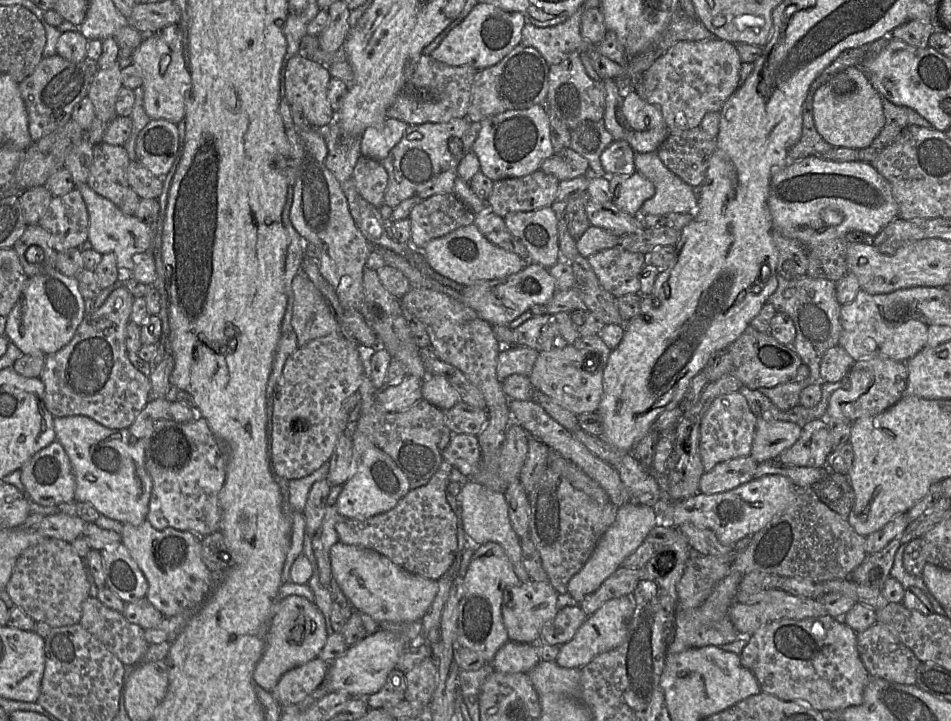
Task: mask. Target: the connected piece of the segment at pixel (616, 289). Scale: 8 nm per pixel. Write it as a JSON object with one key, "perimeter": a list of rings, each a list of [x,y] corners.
{"perimeter":[[[619,246],[599,251],[587,258],[603,288],[616,298],[640,294],[640,275],[646,256]]]}

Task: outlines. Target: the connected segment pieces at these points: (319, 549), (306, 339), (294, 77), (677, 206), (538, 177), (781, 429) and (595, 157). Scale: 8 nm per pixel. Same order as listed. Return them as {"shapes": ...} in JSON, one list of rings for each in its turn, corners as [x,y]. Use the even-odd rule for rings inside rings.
{"shapes":[[[[327,505],[321,526],[312,538],[313,553],[317,561],[319,579],[323,586],[333,585],[330,549],[339,541],[335,525],[347,519],[339,514],[336,505]]],[[[303,269],[294,278],[292,288],[294,304],[291,323],[299,347],[340,332],[340,325],[325,298]]],[[[300,54],[286,63],[285,98],[290,106],[299,106],[313,128],[321,128],[335,120],[335,112],[327,98],[331,79],[328,68]]],[[[657,152],[635,153],[635,168],[655,186],[655,194],[642,205],[641,217],[695,212],[698,197],[693,187],[672,173]]],[[[538,170],[522,177],[495,181],[487,199],[488,205],[504,218],[513,212],[529,212],[551,207],[557,201],[560,181],[553,175]]],[[[757,417],[750,456],[758,464],[775,460],[792,447],[801,434],[802,426],[794,422]]],[[[583,121],[570,129],[569,148],[588,161],[589,173],[596,177],[607,176],[600,156],[613,141],[602,121]]]]}

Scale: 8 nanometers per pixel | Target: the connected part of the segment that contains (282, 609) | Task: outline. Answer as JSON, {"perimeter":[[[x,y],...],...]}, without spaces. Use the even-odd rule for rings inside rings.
{"perimeter":[[[298,595],[278,600],[273,609],[265,651],[253,672],[254,681],[271,693],[283,674],[317,658],[327,637],[325,620],[316,604]]]}

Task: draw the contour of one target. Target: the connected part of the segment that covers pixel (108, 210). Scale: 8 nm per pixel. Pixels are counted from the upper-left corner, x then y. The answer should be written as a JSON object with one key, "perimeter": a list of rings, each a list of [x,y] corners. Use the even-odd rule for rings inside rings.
{"perimeter":[[[87,183],[76,187],[81,193],[89,215],[88,241],[92,249],[100,254],[113,253],[119,270],[118,281],[125,281],[131,277],[134,268],[132,257],[137,253],[144,253],[151,249],[153,230],[135,216],[122,213],[118,206],[110,200],[98,195]]]}

